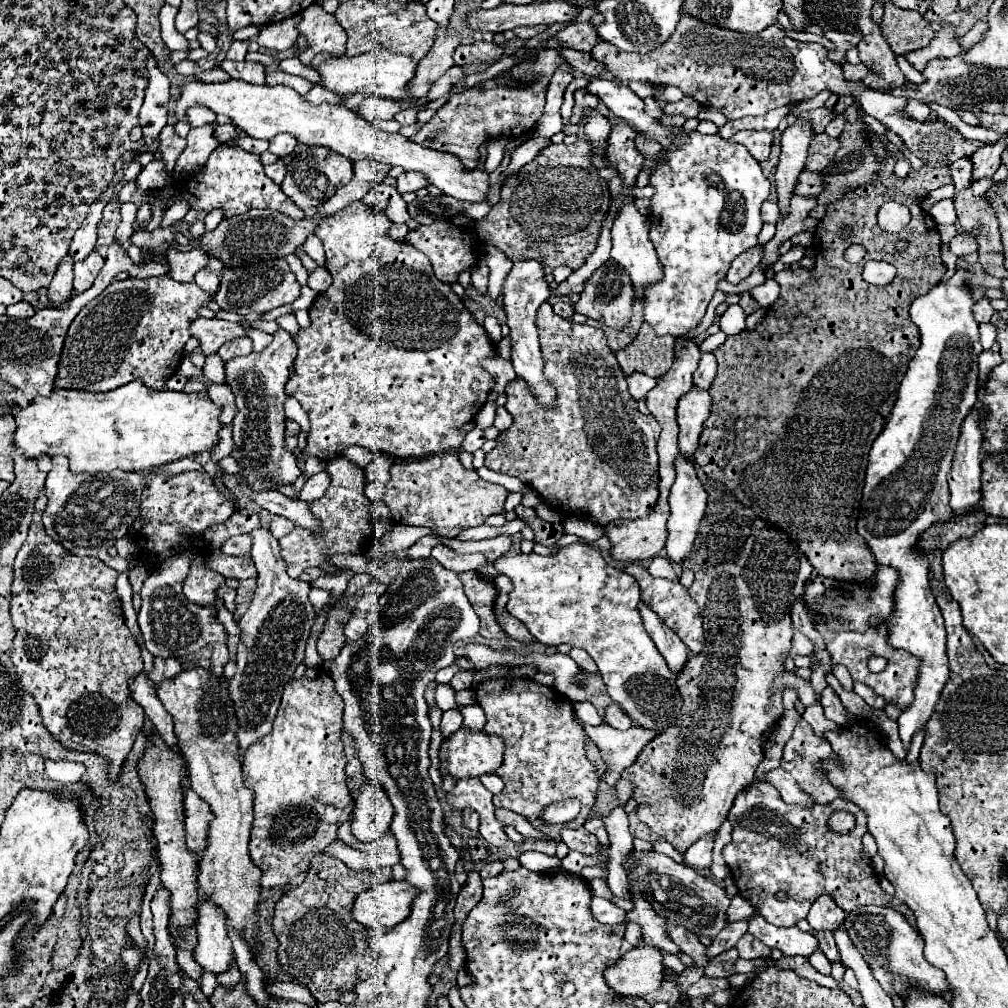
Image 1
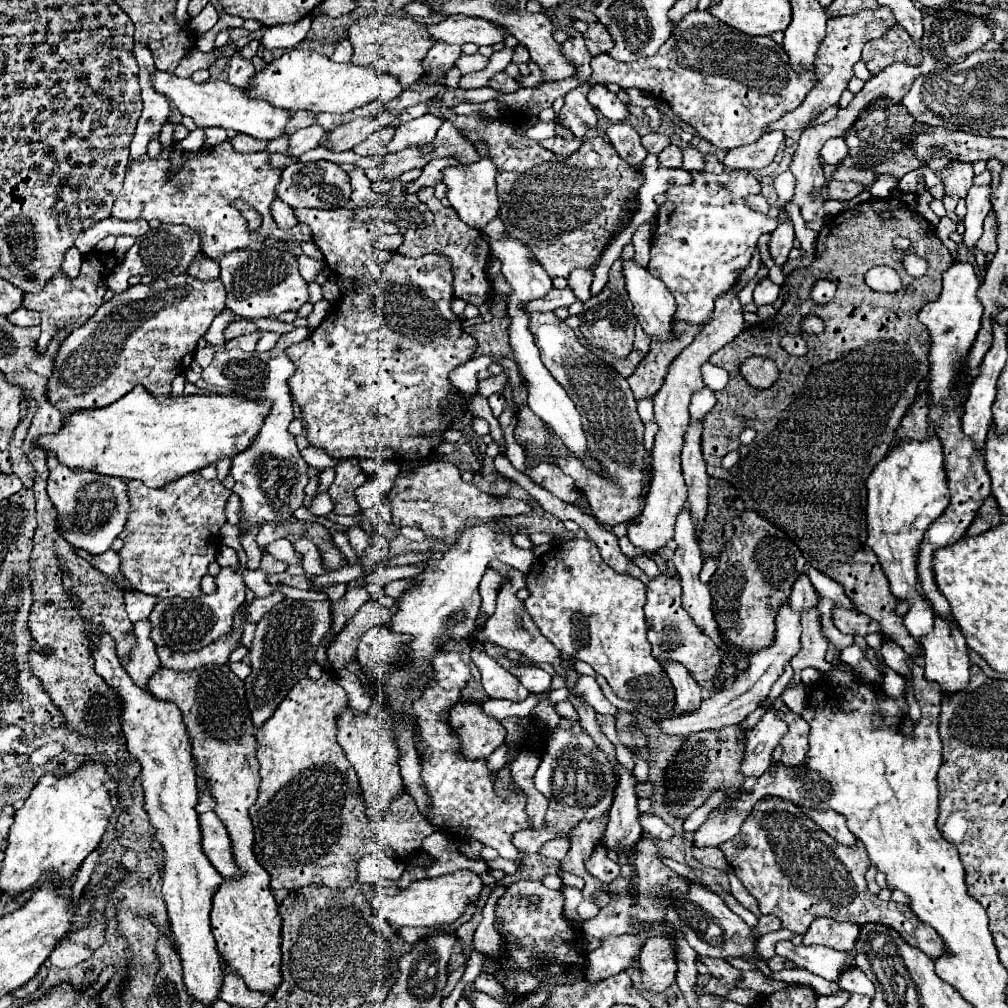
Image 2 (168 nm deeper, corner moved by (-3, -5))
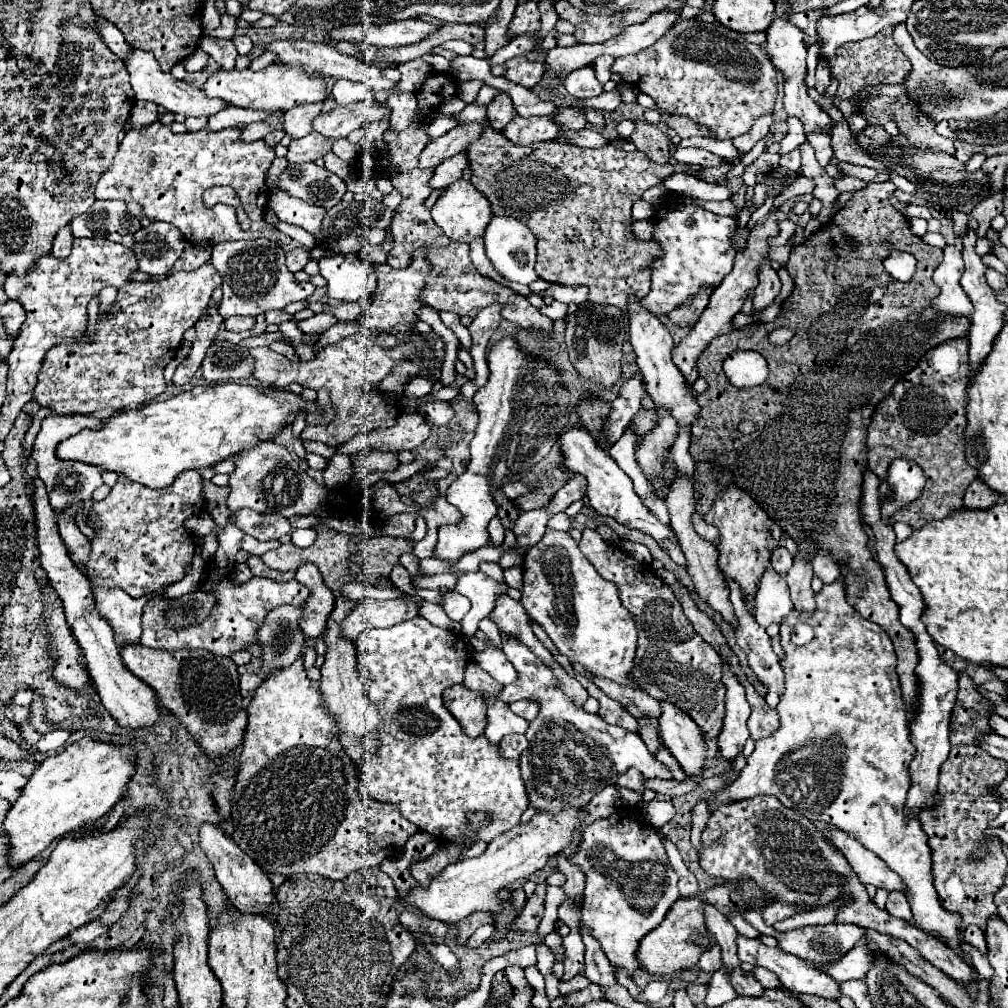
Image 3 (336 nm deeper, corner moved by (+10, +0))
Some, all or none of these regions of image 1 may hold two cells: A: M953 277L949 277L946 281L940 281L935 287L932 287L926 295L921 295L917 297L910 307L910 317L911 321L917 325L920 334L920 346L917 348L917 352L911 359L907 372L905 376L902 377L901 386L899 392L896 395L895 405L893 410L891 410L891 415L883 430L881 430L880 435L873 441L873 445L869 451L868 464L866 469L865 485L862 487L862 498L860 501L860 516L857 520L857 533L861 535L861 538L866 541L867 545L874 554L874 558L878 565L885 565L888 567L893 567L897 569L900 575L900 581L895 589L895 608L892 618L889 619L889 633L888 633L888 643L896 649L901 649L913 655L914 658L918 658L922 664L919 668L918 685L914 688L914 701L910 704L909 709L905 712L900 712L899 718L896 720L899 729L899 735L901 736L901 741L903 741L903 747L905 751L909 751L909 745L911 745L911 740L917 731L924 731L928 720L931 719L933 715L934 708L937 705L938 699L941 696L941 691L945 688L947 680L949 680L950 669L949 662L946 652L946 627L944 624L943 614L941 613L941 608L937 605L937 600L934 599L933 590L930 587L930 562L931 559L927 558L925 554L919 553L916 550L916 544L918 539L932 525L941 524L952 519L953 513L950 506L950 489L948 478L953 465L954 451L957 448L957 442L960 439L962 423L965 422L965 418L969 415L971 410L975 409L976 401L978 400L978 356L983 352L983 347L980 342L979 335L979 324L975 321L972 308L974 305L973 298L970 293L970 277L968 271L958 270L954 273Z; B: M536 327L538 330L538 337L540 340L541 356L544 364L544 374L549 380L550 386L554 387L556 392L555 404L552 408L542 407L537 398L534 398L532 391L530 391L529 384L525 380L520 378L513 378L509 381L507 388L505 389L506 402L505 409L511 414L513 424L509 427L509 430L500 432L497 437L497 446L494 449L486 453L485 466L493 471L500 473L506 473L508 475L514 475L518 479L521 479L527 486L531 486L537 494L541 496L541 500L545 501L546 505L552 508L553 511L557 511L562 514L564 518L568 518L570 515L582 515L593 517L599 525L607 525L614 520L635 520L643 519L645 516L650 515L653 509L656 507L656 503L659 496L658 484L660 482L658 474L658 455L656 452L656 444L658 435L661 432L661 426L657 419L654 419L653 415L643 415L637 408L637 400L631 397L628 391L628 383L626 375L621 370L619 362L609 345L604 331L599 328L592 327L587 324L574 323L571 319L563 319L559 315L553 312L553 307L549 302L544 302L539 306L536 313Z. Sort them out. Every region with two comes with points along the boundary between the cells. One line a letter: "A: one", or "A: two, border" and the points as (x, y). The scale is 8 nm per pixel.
A: one
B: one

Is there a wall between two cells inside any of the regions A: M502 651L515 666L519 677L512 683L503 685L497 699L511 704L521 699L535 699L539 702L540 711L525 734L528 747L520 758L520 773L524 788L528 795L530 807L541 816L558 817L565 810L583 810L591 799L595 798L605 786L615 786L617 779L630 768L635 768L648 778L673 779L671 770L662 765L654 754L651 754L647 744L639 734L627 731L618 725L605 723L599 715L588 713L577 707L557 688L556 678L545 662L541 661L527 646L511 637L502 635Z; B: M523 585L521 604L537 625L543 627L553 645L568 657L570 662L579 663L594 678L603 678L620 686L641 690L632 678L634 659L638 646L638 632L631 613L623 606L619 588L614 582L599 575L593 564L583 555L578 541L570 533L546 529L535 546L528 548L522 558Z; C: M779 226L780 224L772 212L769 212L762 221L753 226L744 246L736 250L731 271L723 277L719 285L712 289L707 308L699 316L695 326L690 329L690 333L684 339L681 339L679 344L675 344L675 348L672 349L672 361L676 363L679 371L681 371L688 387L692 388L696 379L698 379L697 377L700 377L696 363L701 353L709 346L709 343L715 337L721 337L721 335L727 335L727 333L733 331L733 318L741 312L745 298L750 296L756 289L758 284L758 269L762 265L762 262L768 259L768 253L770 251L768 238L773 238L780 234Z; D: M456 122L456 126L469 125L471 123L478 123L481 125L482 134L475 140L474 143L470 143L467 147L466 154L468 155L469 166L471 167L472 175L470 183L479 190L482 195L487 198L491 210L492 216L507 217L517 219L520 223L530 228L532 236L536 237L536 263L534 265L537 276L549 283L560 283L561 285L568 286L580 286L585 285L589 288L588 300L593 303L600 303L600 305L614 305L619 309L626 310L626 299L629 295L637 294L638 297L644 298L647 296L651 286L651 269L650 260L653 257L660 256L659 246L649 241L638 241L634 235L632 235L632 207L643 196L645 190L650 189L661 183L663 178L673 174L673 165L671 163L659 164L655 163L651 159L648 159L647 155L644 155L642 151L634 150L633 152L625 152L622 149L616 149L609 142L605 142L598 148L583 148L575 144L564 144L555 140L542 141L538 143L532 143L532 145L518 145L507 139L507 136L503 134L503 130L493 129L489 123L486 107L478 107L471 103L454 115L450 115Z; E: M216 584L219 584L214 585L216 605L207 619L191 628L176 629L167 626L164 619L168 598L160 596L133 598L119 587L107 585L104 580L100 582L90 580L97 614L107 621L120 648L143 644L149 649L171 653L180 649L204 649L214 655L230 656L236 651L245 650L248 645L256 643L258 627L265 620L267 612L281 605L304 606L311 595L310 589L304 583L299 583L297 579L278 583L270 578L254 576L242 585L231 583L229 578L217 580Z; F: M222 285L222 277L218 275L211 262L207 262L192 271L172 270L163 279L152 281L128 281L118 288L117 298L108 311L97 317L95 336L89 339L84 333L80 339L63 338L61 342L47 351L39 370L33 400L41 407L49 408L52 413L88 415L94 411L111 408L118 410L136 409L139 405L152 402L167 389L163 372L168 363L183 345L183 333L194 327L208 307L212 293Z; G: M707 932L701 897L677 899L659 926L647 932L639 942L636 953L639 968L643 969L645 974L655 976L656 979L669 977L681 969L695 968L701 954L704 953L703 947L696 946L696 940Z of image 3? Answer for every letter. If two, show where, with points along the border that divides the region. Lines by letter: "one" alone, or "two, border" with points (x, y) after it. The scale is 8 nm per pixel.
A: one
B: one
C: one
D: one
E: two, border (150, 598), (144, 604), (142, 610), (140, 643)
F: one
G: one

